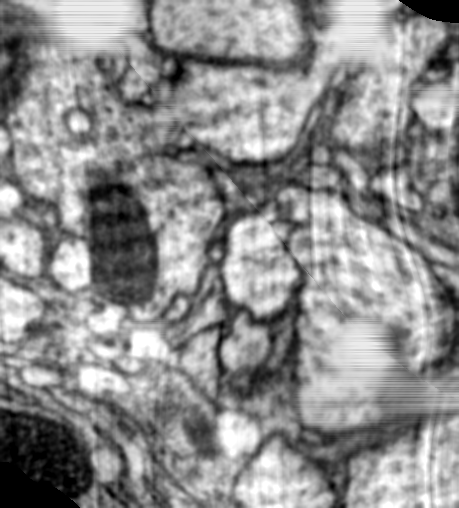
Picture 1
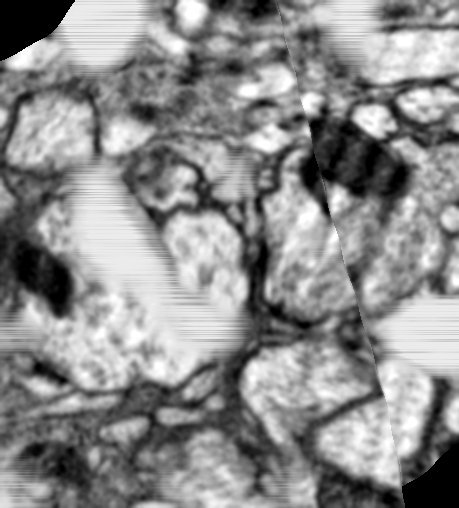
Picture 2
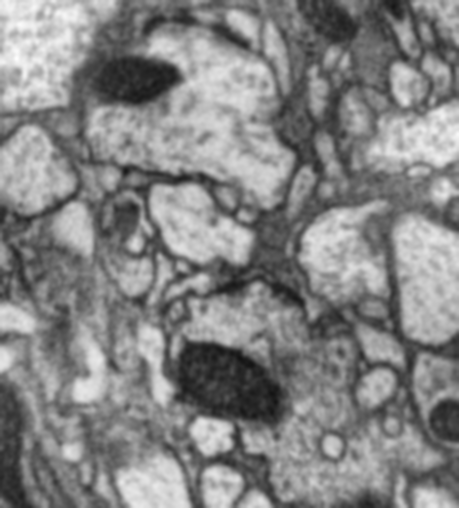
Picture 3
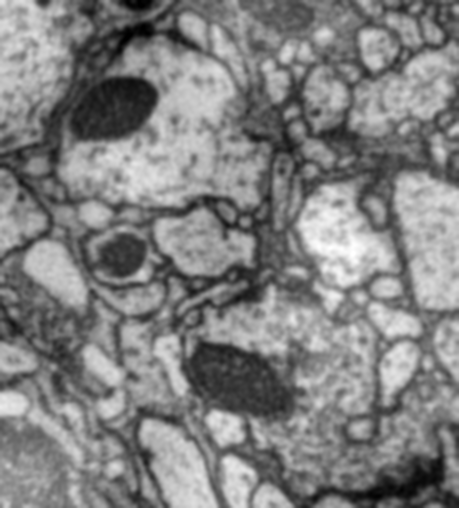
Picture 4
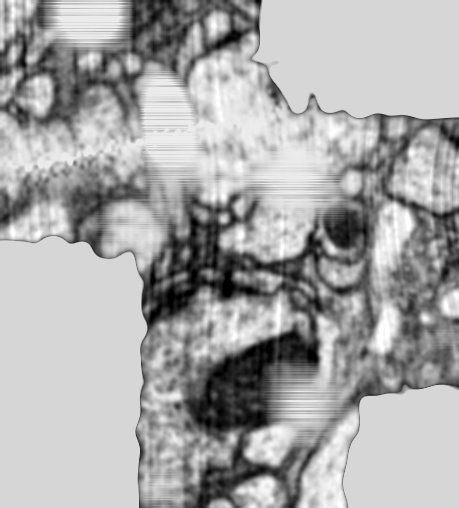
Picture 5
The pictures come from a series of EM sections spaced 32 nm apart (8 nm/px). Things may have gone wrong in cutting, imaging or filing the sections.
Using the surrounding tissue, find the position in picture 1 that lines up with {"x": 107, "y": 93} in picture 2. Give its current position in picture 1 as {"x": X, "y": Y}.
{"x": 213, "y": 488}

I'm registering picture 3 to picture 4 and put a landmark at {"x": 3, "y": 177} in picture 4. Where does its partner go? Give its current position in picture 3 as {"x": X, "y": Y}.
{"x": 36, "y": 136}

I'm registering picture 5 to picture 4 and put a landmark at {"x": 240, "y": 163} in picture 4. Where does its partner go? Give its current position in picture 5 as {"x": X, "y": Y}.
{"x": 214, "y": 153}

